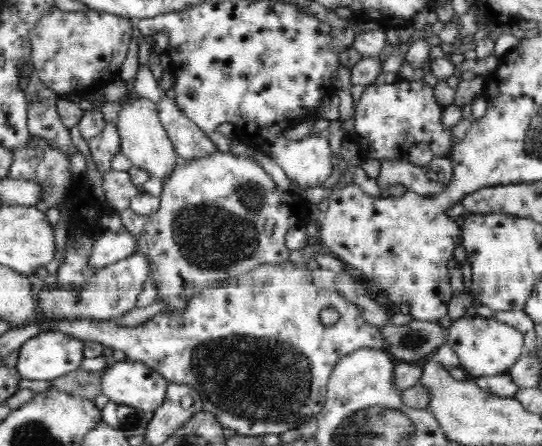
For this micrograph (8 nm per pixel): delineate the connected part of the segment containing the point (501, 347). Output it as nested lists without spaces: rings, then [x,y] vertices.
[[[464,315],[451,321],[446,343],[458,354],[460,367],[474,376],[495,376],[506,373],[520,359],[524,350],[524,335],[513,326],[494,317]]]

